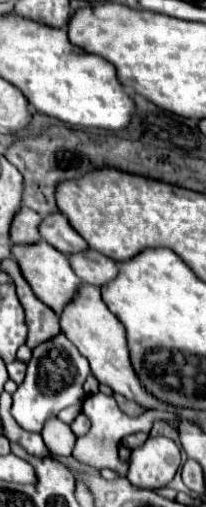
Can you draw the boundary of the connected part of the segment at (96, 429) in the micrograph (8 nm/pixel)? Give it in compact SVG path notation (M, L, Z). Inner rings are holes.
M97 392L97 394L91 394L85 398L83 402L83 412L89 416L91 420L91 430L89 434L85 434L83 438L77 438L77 444L75 444L75 450L73 450L73 458L85 466L91 466L95 470L103 470L103 468L111 468L115 472L119 472L121 476L125 476L127 472L127 464L123 464L117 456L117 442L129 434L135 434L135 432L149 432L151 430L151 424L155 420L171 420L171 422L179 422L179 418L175 414L165 414L163 410L157 412L157 410L149 410L137 418L131 418L127 416L125 412L119 410L115 398L111 396L105 396L103 392Z

